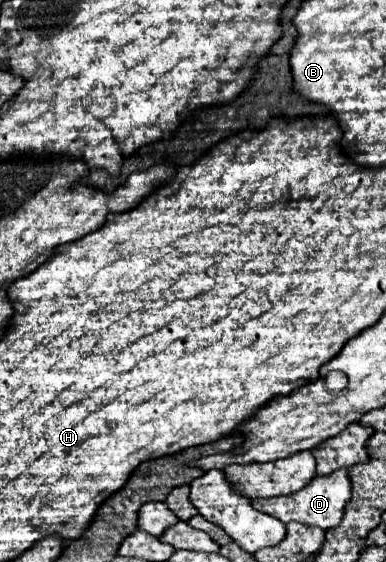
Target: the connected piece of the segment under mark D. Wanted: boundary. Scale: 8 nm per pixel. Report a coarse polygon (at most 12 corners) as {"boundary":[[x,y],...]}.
{"boundary":[[348,470],[316,476],[302,490],[256,498],[280,522],[338,526],[352,496]]}

